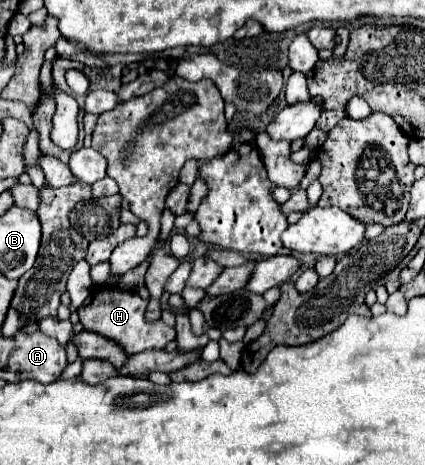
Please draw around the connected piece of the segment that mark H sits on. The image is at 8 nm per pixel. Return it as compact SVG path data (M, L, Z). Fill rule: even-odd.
M108 286L102 290L98 288L92 290L90 296L84 300L84 304L78 308L78 316L86 330L92 330L116 340L128 354L138 354L144 350L164 348L168 342L176 338L174 326L168 326L164 320L156 320L156 322L146 320L146 306L148 306L148 300L140 298L136 292L126 292L118 286Z

